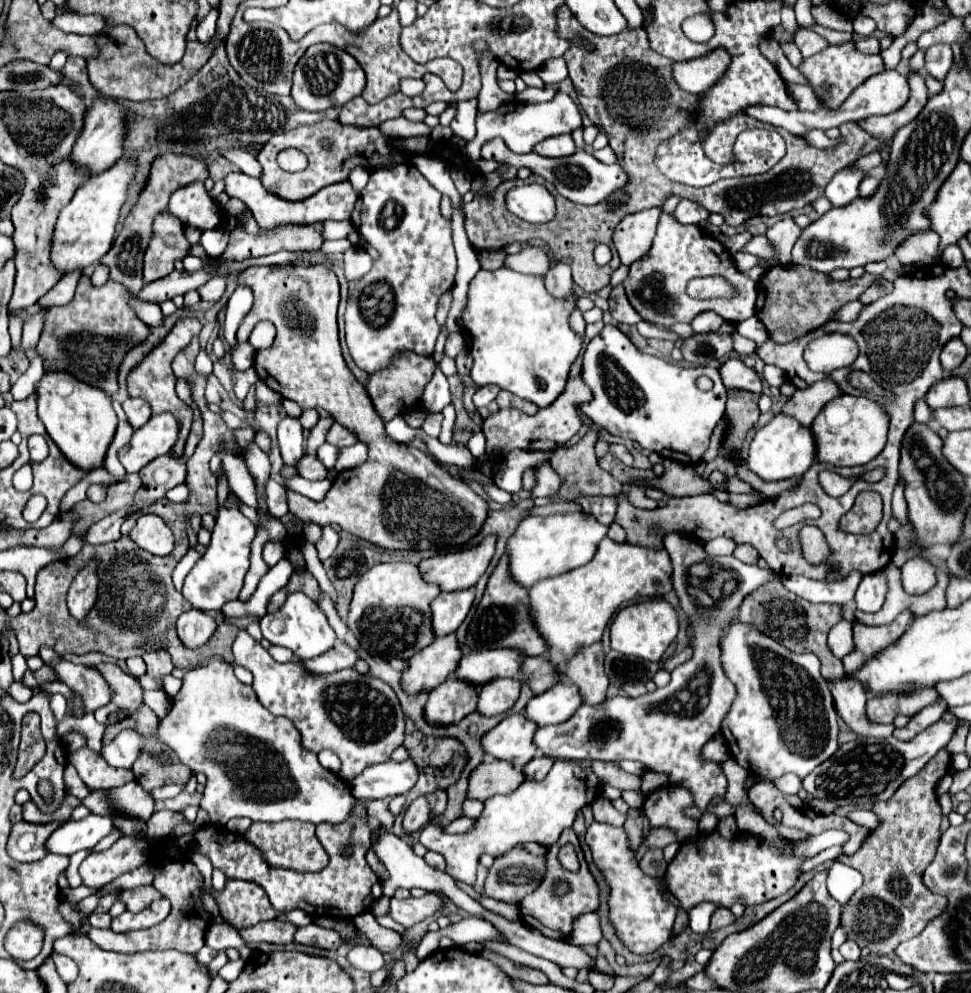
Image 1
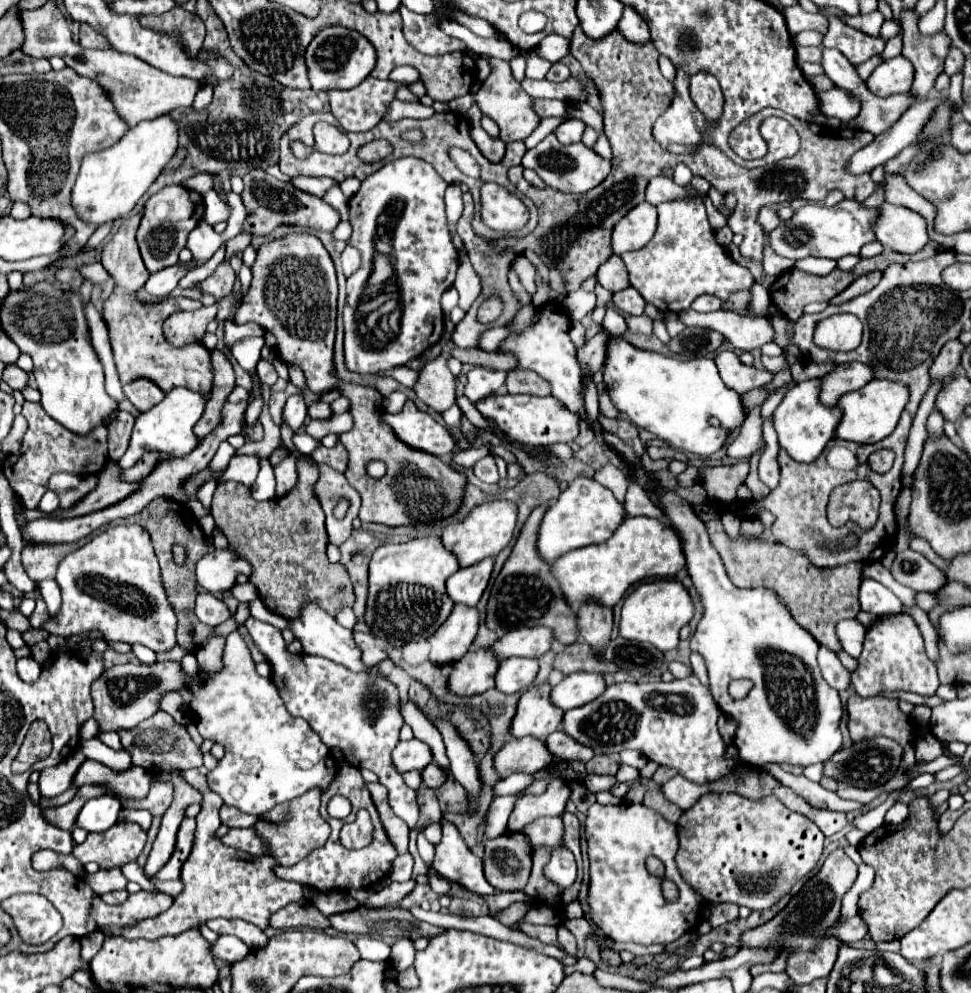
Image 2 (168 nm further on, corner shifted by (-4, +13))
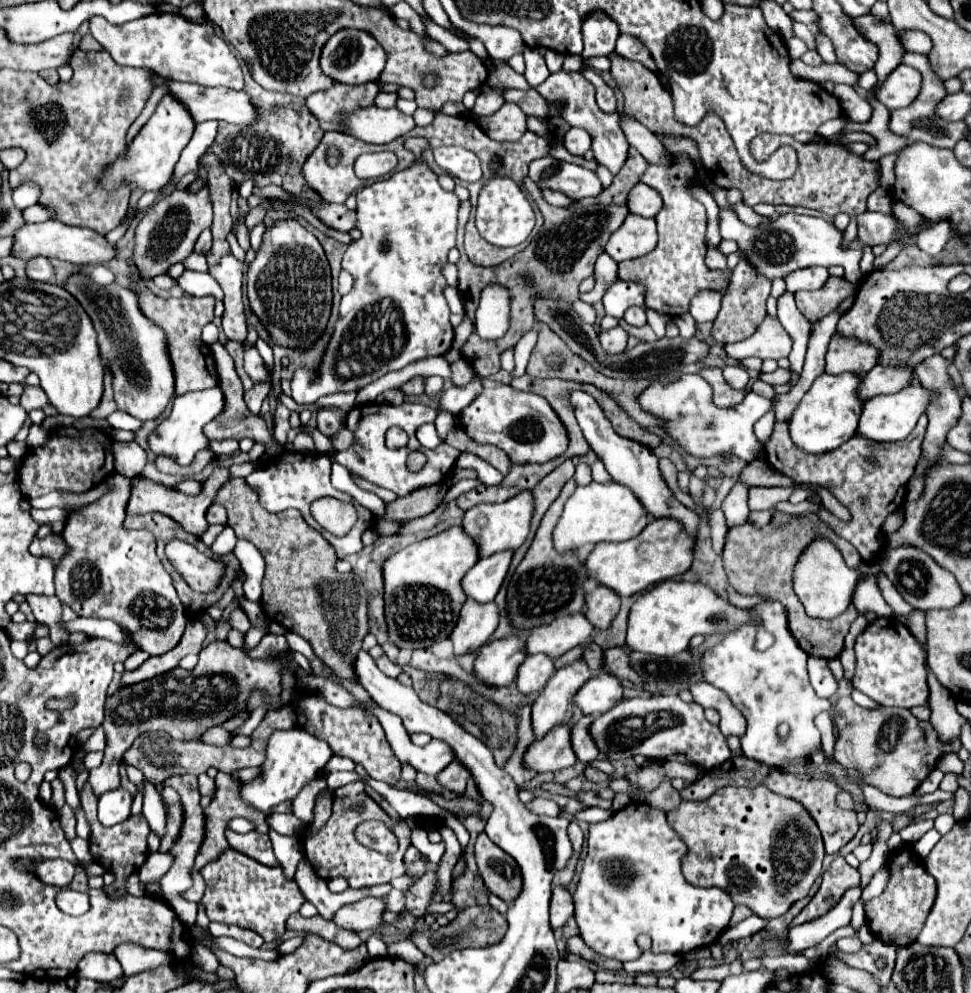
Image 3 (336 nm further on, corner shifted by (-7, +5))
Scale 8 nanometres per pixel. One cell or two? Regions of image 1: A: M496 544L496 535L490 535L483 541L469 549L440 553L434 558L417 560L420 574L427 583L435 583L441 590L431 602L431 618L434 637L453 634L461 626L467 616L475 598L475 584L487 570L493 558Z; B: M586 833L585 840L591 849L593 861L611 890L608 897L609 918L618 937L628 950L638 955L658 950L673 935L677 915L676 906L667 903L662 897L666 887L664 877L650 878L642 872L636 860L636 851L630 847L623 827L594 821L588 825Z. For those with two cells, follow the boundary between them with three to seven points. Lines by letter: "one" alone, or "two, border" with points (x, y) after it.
A: two, border (473, 587), (457, 591), (441, 592)
B: one

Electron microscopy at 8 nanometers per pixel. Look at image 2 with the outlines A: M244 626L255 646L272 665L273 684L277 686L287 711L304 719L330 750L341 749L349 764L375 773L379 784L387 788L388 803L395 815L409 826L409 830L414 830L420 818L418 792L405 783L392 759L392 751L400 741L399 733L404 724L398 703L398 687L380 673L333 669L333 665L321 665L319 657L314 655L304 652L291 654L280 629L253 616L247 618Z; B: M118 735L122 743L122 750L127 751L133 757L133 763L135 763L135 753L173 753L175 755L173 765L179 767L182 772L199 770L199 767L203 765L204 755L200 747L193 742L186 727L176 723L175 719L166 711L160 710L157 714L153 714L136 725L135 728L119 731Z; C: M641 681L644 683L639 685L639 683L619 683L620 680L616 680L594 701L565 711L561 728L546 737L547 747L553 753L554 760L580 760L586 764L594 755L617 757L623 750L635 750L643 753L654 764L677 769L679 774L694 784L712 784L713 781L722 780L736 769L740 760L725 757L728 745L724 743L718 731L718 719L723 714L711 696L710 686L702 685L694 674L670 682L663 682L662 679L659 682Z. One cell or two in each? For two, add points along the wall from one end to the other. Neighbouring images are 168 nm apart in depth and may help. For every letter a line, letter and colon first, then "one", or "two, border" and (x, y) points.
A: one
B: one
C: two, border (561, 727), (574, 740), (585, 744), (595, 754)

